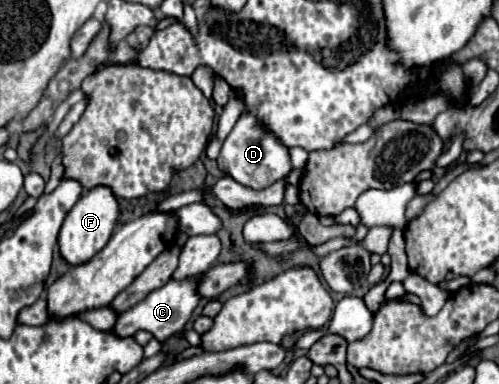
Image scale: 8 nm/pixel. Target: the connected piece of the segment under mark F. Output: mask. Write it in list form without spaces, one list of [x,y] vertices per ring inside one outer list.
[[[98,186],[98,188],[92,188],[86,194],[82,194],[80,200],[74,204],[74,208],[68,212],[68,216],[64,218],[64,224],[60,228],[60,234],[58,234],[60,256],[70,266],[80,266],[80,264],[88,262],[110,240],[112,230],[114,230],[114,226],[118,222],[118,216],[120,216],[118,200],[116,200],[116,196],[112,196],[110,188]]]

